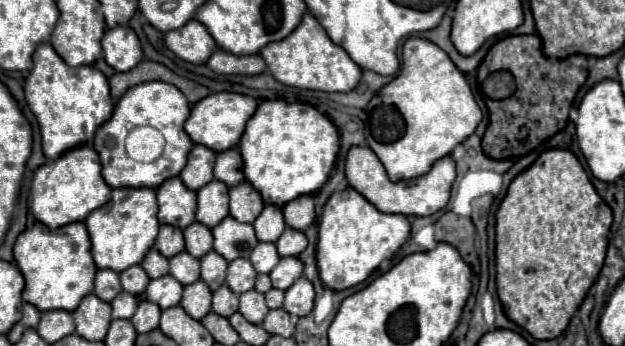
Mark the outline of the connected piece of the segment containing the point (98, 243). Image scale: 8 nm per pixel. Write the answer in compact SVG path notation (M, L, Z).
M148 187L112 189L112 199L104 207L92 211L84 225L92 241L92 255L96 267L122 273L124 269L138 265L154 247L154 239L160 227L156 219L156 195Z

